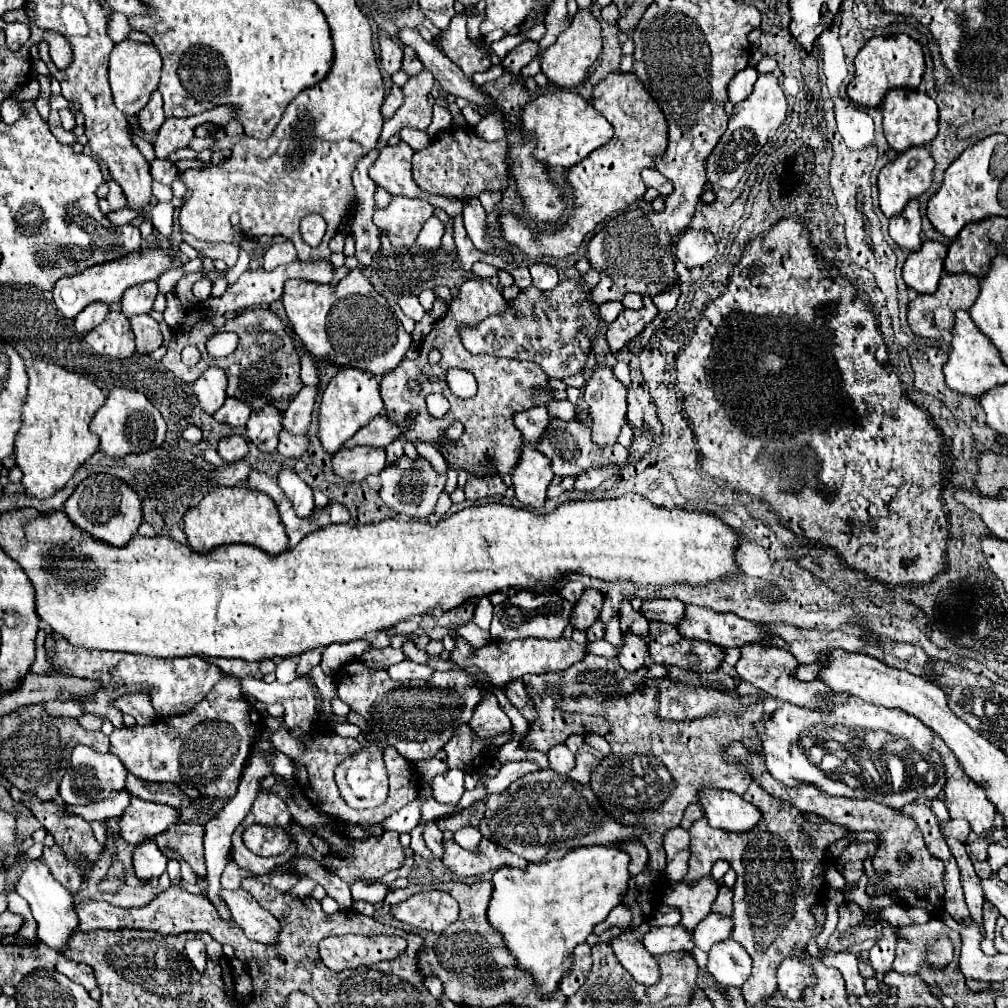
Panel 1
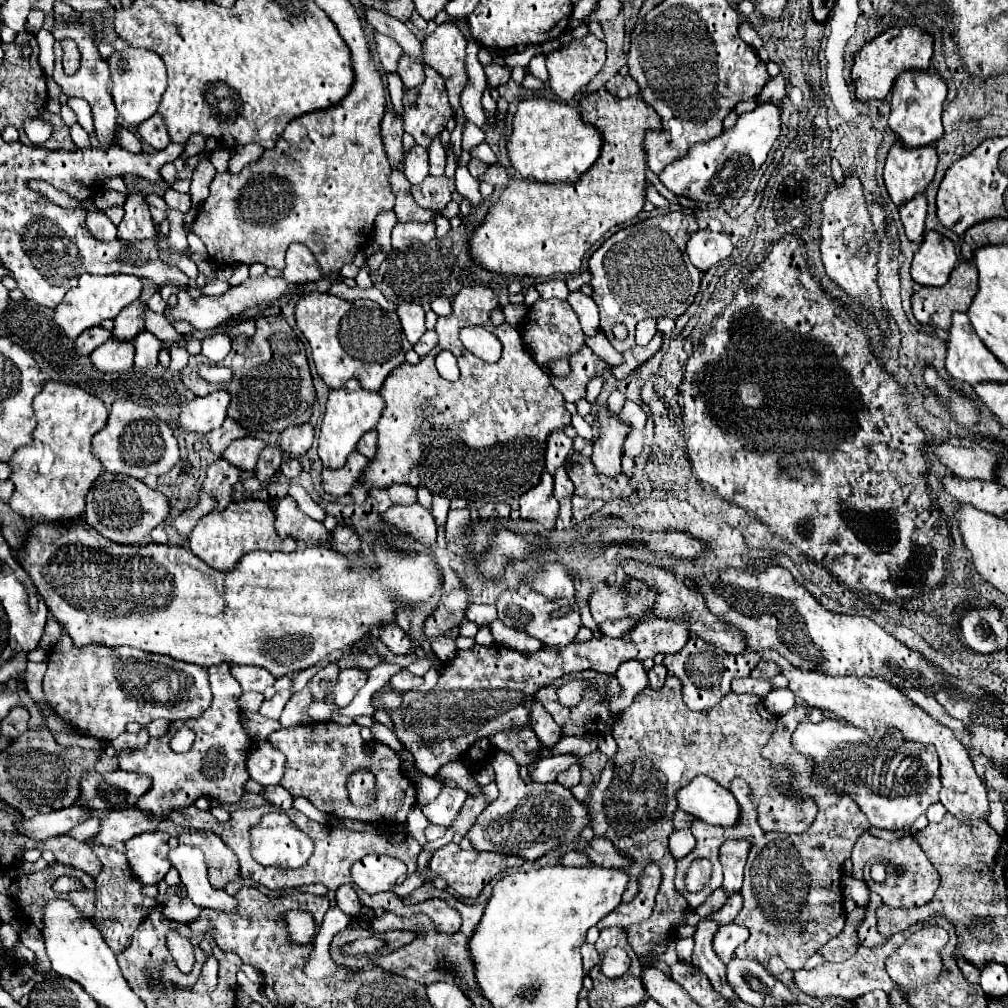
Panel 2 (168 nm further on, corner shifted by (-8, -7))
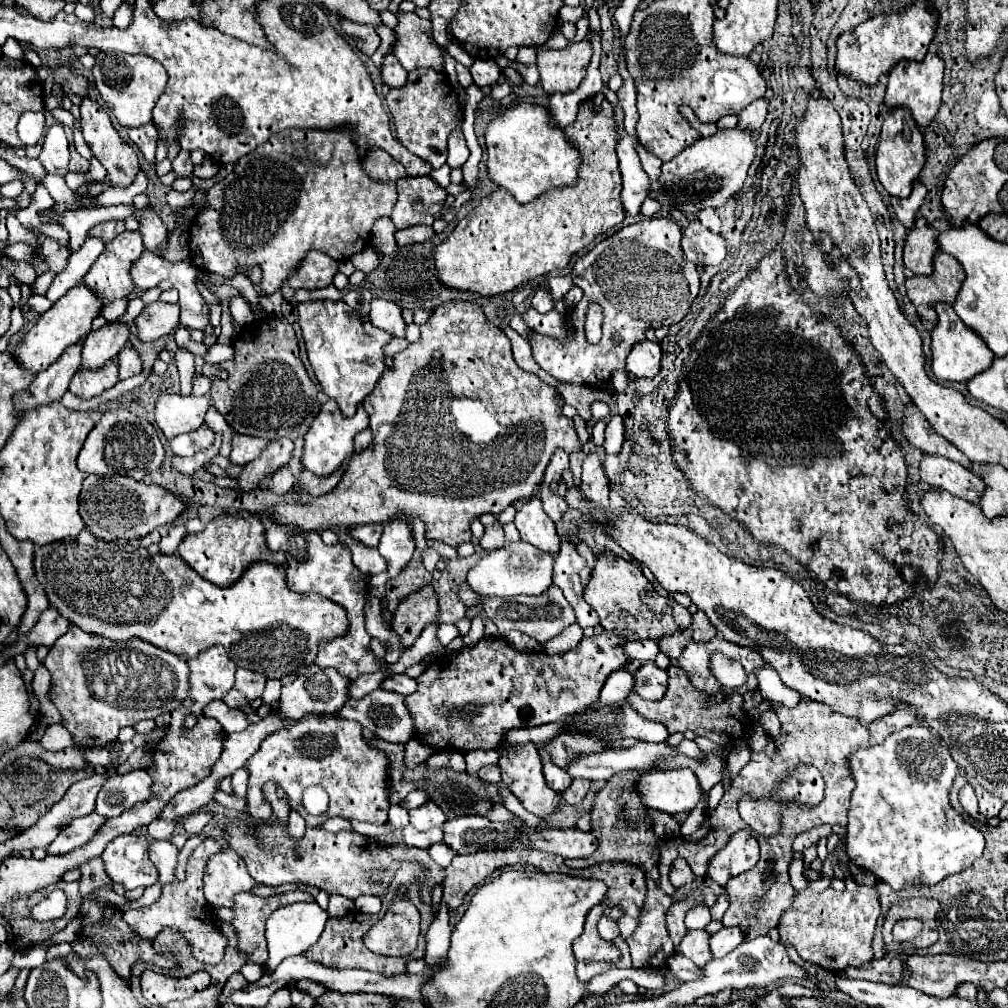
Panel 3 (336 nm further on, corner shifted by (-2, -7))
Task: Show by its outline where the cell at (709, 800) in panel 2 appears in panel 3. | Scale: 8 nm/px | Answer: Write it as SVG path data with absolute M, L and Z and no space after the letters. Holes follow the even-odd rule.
M651 769L639 779L643 803L651 809L675 813L691 813L701 797L703 787L691 769Z

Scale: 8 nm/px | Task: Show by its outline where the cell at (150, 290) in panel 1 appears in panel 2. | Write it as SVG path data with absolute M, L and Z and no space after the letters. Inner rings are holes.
M135 301L133 305L125 307L115 319L113 319L113 329L111 329L111 337L119 339L119 341L131 341L135 339L141 329L143 329L143 311L145 305L141 301Z

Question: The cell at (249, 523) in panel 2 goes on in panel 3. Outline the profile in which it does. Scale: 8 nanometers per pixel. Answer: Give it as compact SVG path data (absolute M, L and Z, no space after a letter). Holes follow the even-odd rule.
M251 513L243 515L243 517L219 515L211 523L207 523L203 531L185 535L185 539L179 545L179 557L183 561L187 561L203 579L207 579L219 587L233 585L243 575L243 571L255 561L269 561L269 563L277 563L277 565L285 563L285 553L271 551L267 547L263 521Z

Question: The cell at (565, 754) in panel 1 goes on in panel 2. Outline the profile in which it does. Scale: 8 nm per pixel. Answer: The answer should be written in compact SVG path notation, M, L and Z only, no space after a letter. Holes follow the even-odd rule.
M573 765L573 767L569 767L565 773L557 775L557 783L561 783L561 785L567 787L567 789L571 789L573 785L577 785L579 779L581 779L581 767L579 767L579 765Z

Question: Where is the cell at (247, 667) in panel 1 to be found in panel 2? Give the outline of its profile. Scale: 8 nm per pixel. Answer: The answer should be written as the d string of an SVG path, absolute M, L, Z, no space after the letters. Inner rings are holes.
M233 665L231 667L233 677L239 681L243 691L257 691L263 693L269 685L275 683L275 677L265 671L263 667L245 667L245 665Z

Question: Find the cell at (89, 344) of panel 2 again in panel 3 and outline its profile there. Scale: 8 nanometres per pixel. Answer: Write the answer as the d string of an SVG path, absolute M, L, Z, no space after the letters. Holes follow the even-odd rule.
M75 343L67 347L63 355L55 363L51 363L51 367L47 367L47 371L37 373L31 387L15 395L15 409L21 413L27 407L51 403L55 399L59 401L63 393L69 389L71 377L79 371L81 349L83 349L83 343Z

